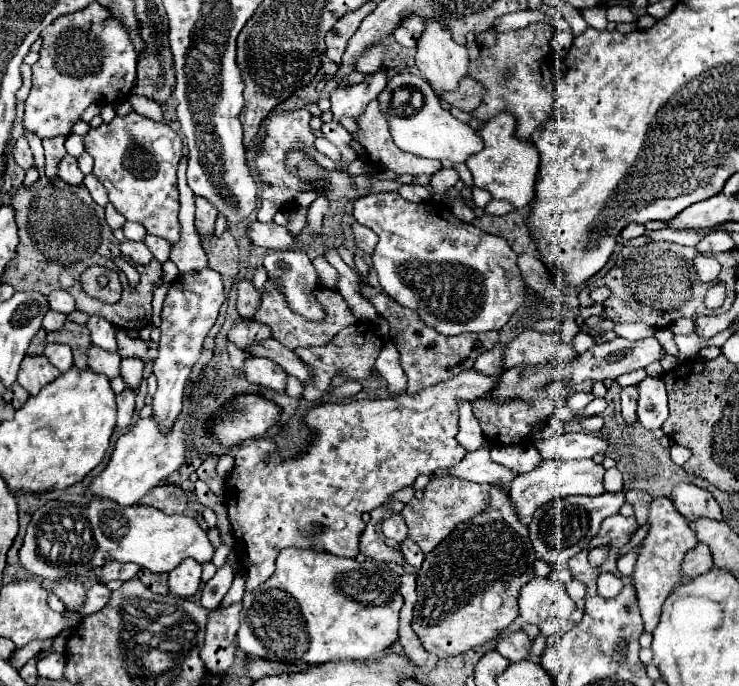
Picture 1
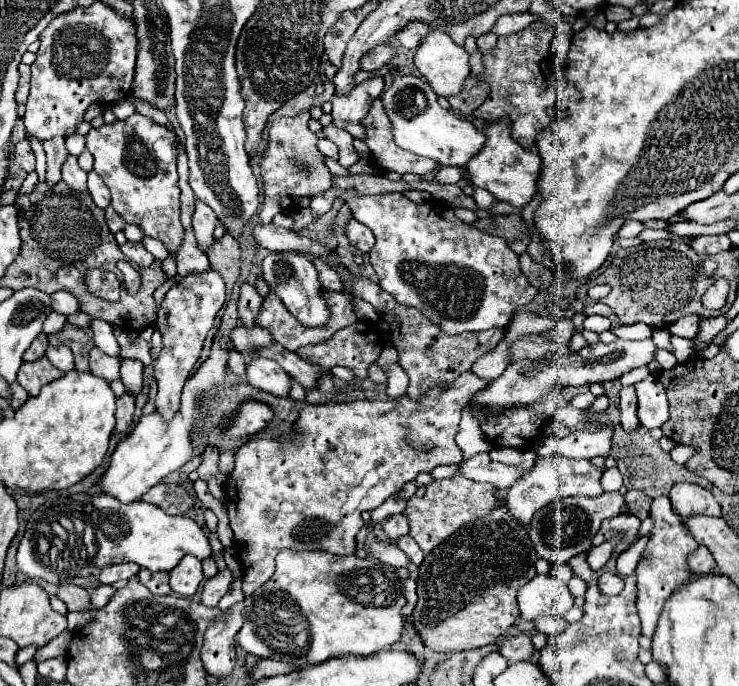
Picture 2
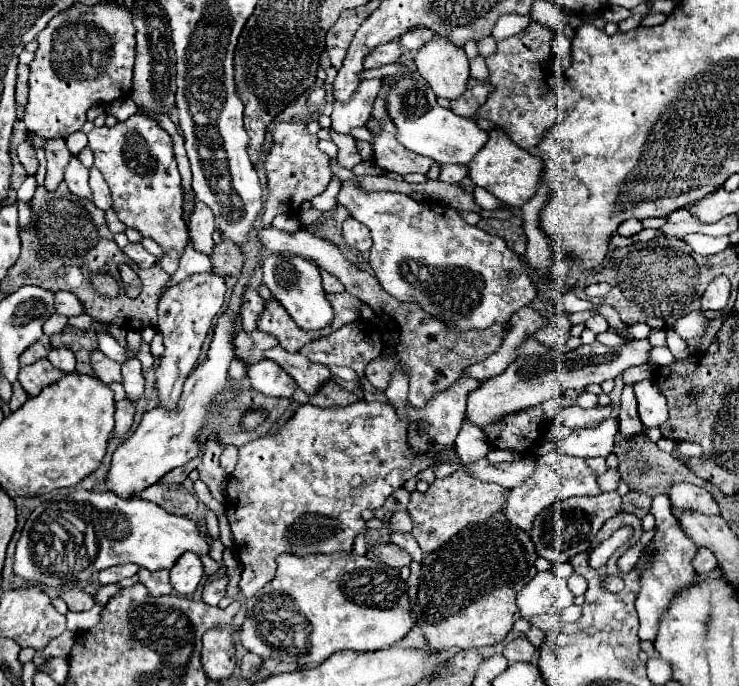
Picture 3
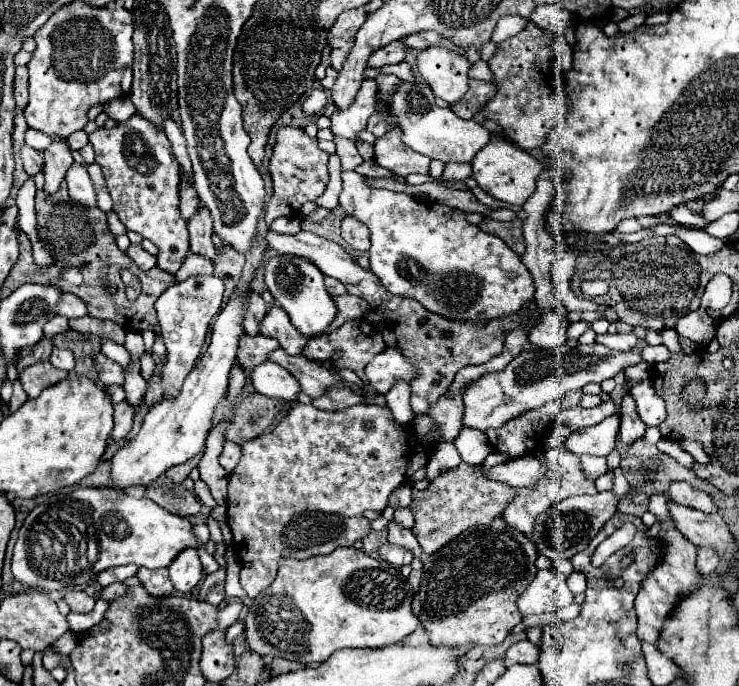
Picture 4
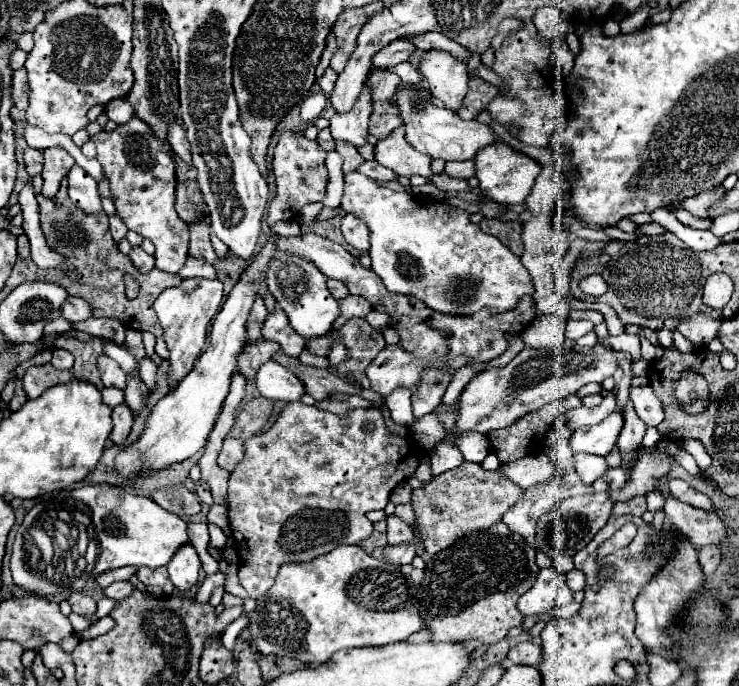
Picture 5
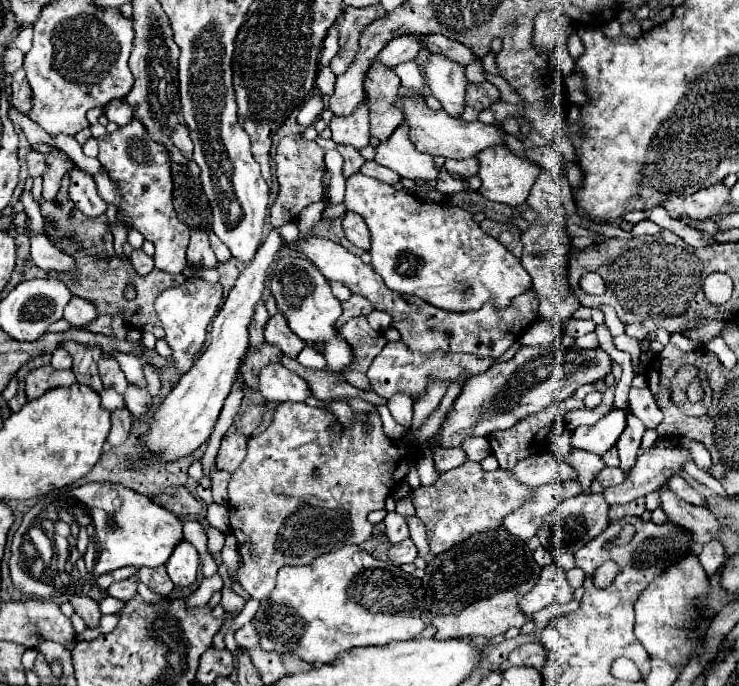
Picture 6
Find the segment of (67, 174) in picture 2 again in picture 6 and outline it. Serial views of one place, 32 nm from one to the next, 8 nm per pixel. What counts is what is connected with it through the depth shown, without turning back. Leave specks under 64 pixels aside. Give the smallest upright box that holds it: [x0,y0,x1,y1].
[68,168,106,218]

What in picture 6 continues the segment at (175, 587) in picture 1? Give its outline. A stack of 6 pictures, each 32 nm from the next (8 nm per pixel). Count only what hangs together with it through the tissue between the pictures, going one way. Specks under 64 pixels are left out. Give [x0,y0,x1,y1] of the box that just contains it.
[166,540,198,586]

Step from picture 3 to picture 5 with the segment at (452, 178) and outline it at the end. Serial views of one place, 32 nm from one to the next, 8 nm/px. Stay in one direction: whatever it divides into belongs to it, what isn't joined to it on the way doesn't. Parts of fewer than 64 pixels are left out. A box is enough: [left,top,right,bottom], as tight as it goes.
[444,160,476,178]

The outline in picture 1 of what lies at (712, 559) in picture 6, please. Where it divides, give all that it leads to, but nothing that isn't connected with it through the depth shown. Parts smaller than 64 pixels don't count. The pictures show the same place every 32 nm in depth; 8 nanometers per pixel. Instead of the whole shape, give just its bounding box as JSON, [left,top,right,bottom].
[684,544,714,580]

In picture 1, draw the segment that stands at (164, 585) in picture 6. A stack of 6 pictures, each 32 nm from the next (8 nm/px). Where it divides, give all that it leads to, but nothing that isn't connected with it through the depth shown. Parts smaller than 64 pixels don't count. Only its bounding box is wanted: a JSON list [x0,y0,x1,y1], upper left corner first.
[138,570,170,594]

